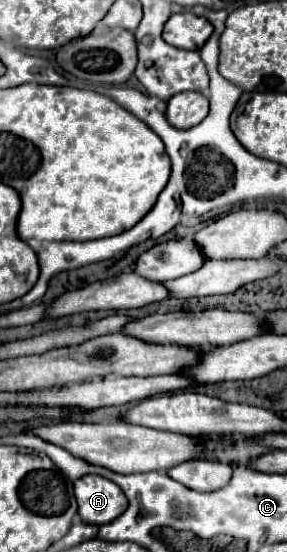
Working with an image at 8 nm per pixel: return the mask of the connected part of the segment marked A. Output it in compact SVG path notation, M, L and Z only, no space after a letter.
M84 475L74 481L74 495L78 499L82 521L92 525L110 523L128 507L128 499L122 489L100 475Z

